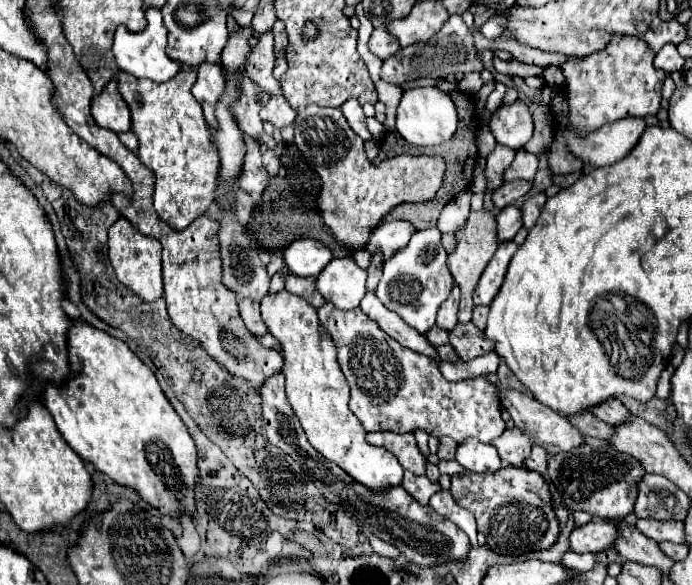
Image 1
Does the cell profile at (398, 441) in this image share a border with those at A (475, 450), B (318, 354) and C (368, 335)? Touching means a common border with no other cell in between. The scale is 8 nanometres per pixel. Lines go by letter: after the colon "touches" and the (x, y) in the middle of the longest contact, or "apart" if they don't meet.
A: apart
B: touches (385, 449)
C: touches (392, 431)

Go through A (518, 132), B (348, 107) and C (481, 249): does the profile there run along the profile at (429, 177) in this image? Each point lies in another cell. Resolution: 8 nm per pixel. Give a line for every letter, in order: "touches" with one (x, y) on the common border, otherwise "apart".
A: apart
B: touches (350, 126)
C: apart

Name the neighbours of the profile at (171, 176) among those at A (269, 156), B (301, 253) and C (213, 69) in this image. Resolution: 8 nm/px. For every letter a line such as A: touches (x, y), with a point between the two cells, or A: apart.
A: apart
B: apart
C: touches (197, 100)

